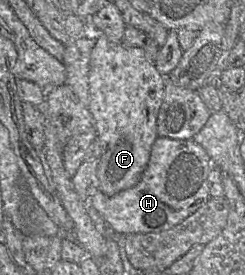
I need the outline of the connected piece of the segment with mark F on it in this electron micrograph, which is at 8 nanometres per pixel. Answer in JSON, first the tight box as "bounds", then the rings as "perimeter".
{"bounds":[89,31,165,196],"perimeter":[[[99,31],[90,57],[89,111],[95,122],[97,139],[103,146],[97,176],[99,179],[98,190],[106,196],[113,196],[120,191],[129,189],[140,181],[149,162],[152,145],[158,138],[156,121],[163,100],[164,85],[165,77],[146,57],[143,49],[125,47],[122,43],[111,42],[102,31]]]}

